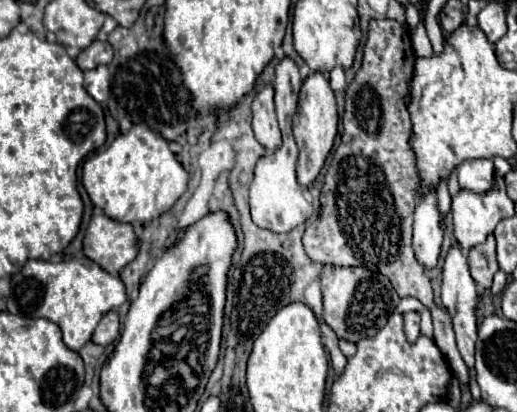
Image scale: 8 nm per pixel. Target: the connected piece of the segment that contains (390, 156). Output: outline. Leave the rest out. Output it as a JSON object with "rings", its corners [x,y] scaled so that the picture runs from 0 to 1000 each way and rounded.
{"rings":[[[758,46],[716,51],[700,167],[689,177],[689,192],[669,216],[662,347],[646,367],[642,396],[634,405],[631,449],[619,468],[619,527],[603,546],[596,546],[588,566],[588,600],[596,624],[623,643],[642,638],[658,648],[712,648],[716,658],[731,658],[758,682],[774,721],[805,721],[816,731],[816,740],[832,750],[839,740],[836,697],[820,653],[805,638],[797,609],[797,536],[805,502],[809,415],[801,367],[789,352],[797,294],[785,269],[781,235],[801,182],[801,153],[805,129],[797,119],[797,100],[781,61]]]}

